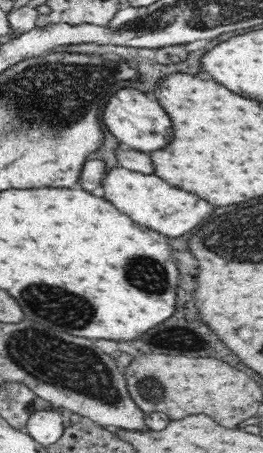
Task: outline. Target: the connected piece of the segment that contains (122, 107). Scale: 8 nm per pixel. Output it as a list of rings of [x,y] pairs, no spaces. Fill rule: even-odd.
[[[130,85],[119,88],[107,99],[102,110],[102,123],[114,137],[118,138],[122,146],[127,148],[152,153],[170,143],[172,123],[168,114],[162,111],[162,106],[155,97],[144,94]]]

